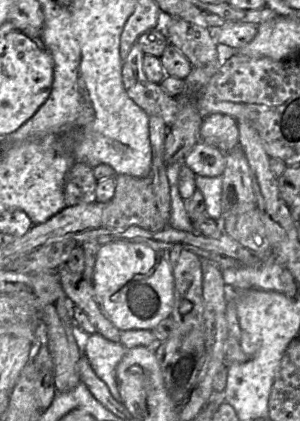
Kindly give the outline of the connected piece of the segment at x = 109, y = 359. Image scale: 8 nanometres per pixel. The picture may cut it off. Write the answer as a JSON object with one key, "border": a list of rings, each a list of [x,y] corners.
{"border":[[[98,333],[87,335],[82,355],[90,362],[95,374],[106,384],[113,398],[120,402],[116,382],[116,367],[126,348],[121,342],[113,342]]]}

